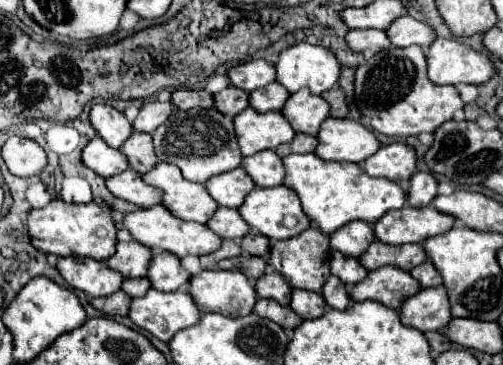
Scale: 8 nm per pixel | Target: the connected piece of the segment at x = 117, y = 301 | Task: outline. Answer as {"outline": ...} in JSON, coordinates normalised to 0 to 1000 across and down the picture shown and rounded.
{"outline":[[[233,797],[217,814],[193,814],[193,819],[181,819],[181,836],[193,847],[193,852],[205,852],[213,863],[241,863],[249,868],[252,852],[256,852],[256,836],[260,836],[260,814],[245,797]]]}

